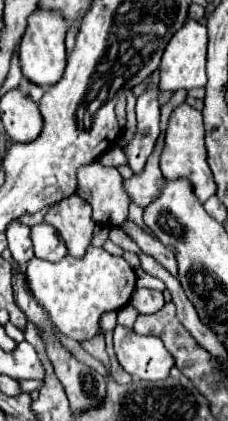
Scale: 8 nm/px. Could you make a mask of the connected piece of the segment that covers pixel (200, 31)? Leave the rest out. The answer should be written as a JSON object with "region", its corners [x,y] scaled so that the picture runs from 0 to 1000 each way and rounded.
{"region":[[[820,43],[811,62],[776,81],[759,81],[759,90],[741,95],[741,105],[715,124],[715,143],[706,143],[706,162],[697,162],[706,214],[768,219],[785,209],[838,214],[864,204],[899,204],[899,195],[908,195],[899,133],[908,133],[908,71],[864,48]]]}

